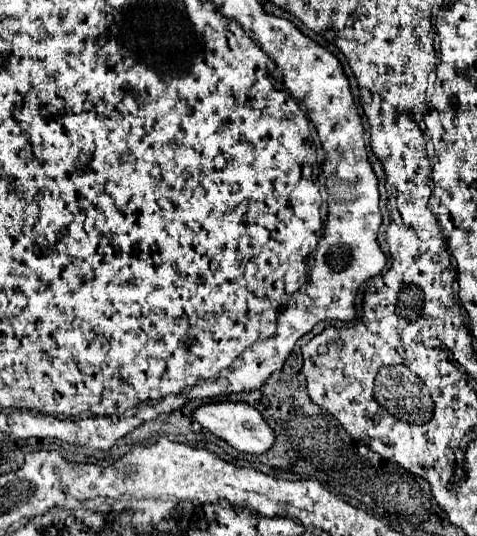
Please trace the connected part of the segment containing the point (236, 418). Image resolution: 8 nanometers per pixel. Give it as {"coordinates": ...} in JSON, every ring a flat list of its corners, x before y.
{"coordinates":[[221,401,221,403,201,405,193,413,193,421,197,421,201,427,209,429,215,437,227,441,227,445,231,445,235,451,241,451,241,453,261,455,261,453,269,451,271,445,275,443,275,431,269,427,269,423,263,419,263,415,255,407,241,403,241,401,237,401,237,403]]}

